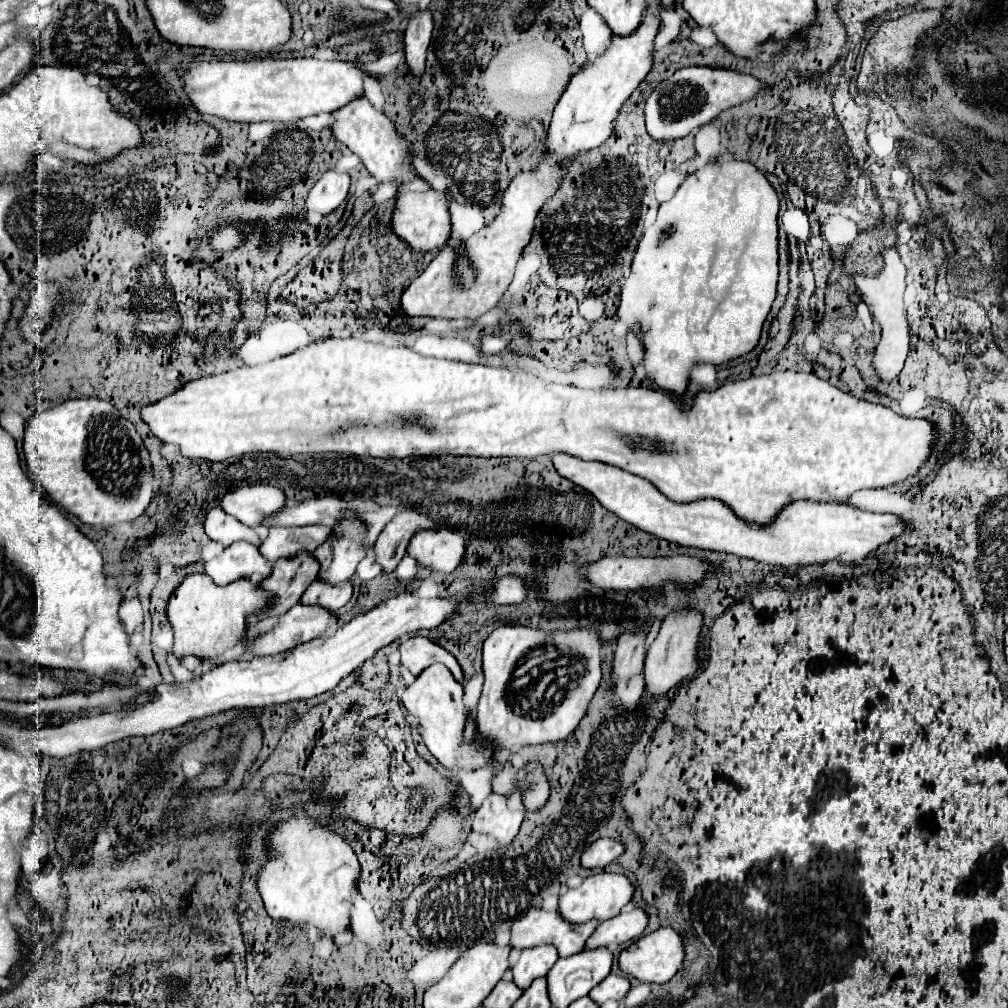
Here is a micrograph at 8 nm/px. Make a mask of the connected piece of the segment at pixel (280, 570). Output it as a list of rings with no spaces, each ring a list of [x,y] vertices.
[[[308,550],[298,552],[296,556],[286,560],[276,560],[274,572],[262,582],[262,586],[274,592],[278,600],[274,600],[274,608],[268,608],[266,612],[262,612],[262,616],[252,616],[250,626],[258,624],[262,618],[286,614],[300,600],[306,586],[316,578],[318,578],[318,560]]]

